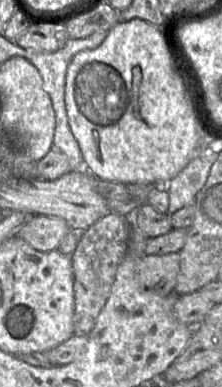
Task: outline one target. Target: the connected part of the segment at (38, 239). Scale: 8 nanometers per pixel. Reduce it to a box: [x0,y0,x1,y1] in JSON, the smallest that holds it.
[16,214,70,252]

